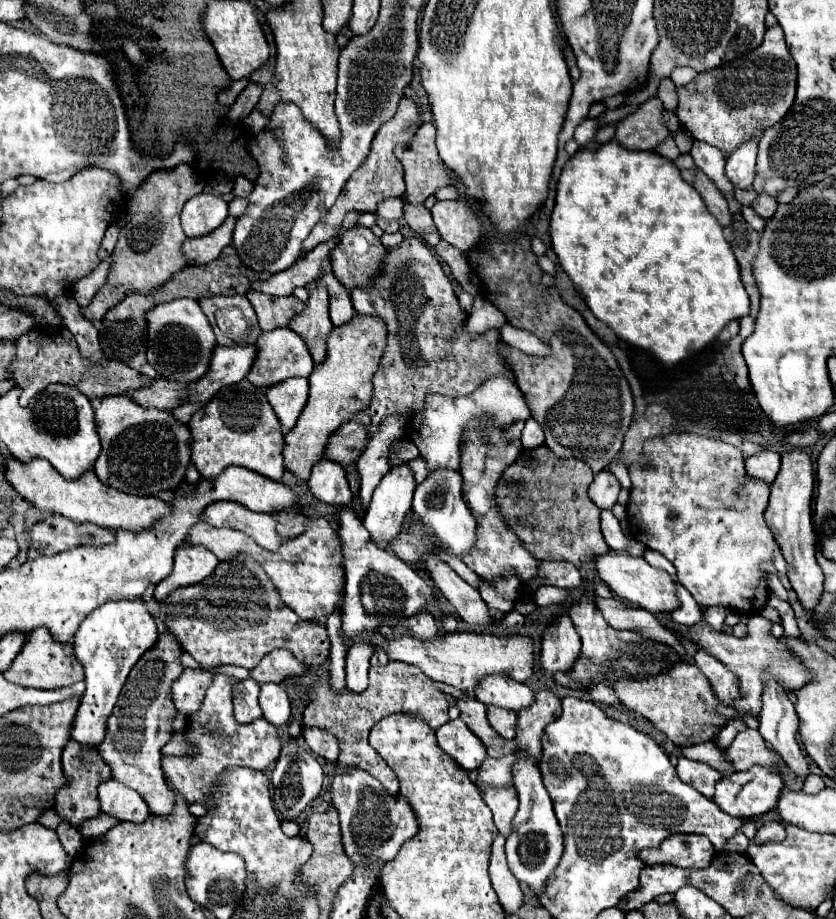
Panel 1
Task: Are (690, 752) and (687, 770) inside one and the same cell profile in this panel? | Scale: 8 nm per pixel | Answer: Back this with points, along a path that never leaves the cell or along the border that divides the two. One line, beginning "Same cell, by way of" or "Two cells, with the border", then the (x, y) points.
Two cells, with the border (679, 754), (684, 756), (684, 758), (689, 758), (693, 761), (703, 762), (704, 764), (723, 770), (725, 771), (725, 775)

